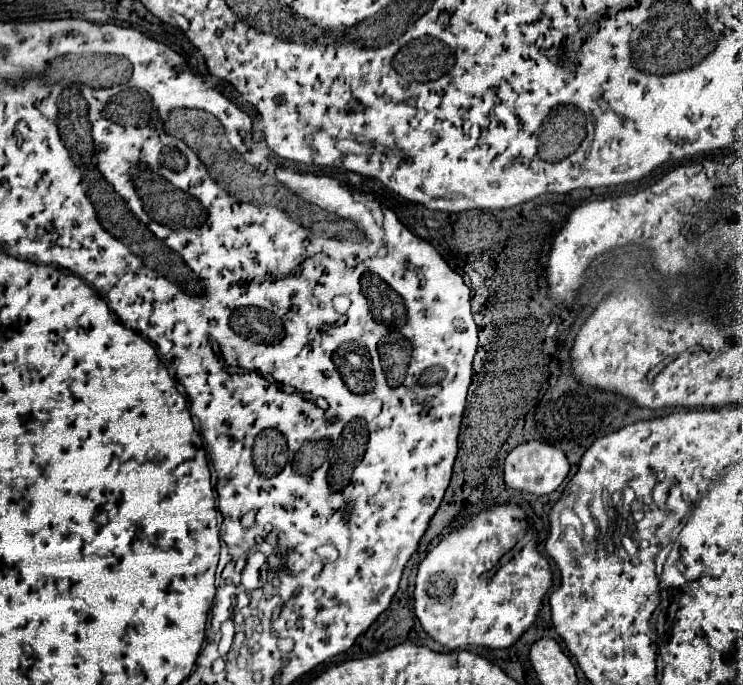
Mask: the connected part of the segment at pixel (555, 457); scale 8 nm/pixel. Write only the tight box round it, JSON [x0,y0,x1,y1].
[504,442,570,496]

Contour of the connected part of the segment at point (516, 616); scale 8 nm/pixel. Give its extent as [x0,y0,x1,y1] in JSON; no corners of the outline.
[414,502,550,650]

